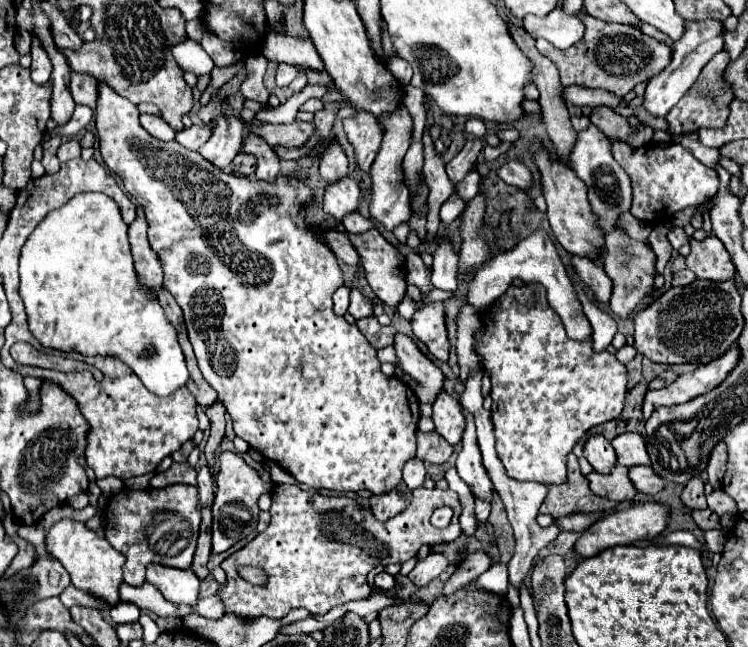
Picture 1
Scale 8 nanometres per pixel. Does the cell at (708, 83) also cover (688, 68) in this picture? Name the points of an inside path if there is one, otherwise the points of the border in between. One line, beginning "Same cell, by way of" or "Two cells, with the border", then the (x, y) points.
Two cells, with the border (674, 107), (688, 92), (688, 89), (699, 79), (704, 65), (714, 55), (720, 54), (724, 50)

